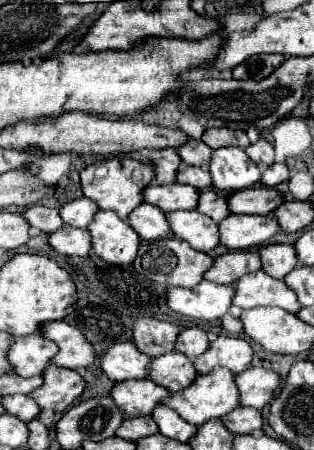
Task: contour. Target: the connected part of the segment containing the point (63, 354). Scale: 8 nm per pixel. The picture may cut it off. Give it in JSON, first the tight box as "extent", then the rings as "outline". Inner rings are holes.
{"extent":[40,321,94,369],"outline":[[[48,321],[42,323],[40,335],[52,339],[60,351],[52,357],[52,363],[66,369],[80,369],[94,361],[94,349],[84,339],[82,331],[64,323],[64,321]]]}

